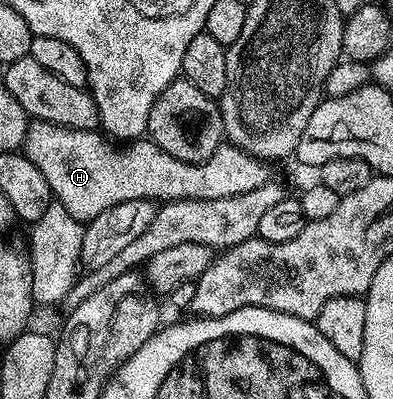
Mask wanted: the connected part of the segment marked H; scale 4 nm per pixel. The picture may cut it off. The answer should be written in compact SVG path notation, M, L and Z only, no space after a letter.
M30 121L26 132L24 152L36 167L40 167L40 175L48 179L48 187L51 194L64 208L75 217L76 220L87 223L100 215L105 208L114 207L126 200L148 200L153 203L165 203L168 201L183 201L184 199L224 199L228 195L244 195L244 191L256 191L258 187L264 187L271 180L272 173L265 160L254 156L253 153L241 149L239 145L223 143L212 151L212 155L206 161L200 163L184 163L168 151L161 149L149 139L140 139L127 146L128 151L123 154L114 150L101 132L89 129L65 129L59 125L53 125L47 121Z

